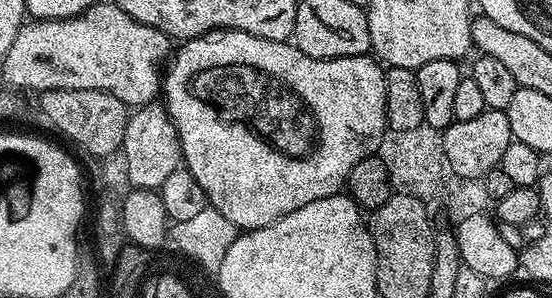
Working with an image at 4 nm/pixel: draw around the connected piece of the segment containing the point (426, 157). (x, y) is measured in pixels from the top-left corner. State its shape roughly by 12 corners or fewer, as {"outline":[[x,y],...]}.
{"outline":[[438,129],[384,133],[394,192],[443,197],[452,222],[484,212],[453,174]]}

